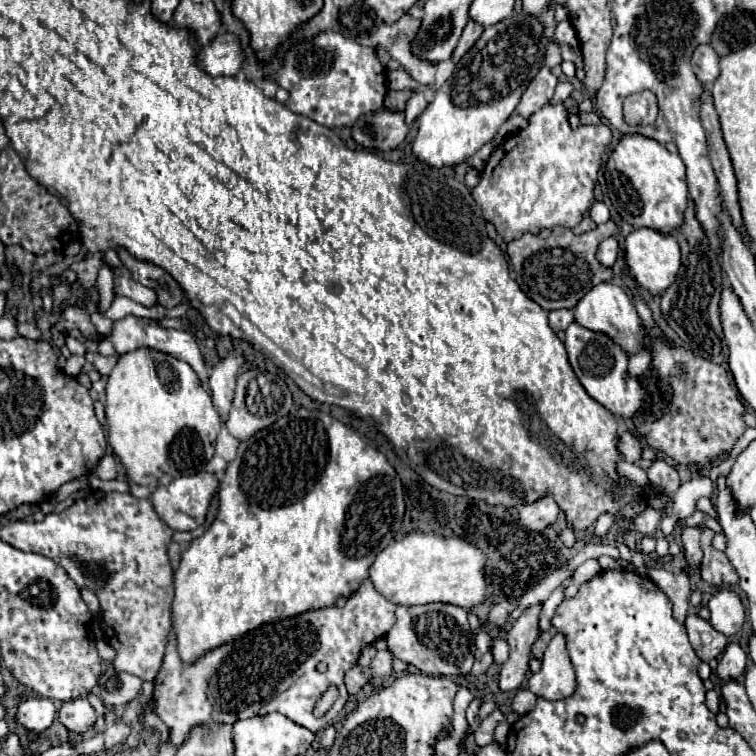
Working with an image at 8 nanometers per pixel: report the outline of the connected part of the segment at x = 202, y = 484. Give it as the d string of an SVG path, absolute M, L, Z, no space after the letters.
M197 472L193 476L175 478L167 486L157 486L153 490L153 494L149 496L149 500L151 500L153 508L155 508L155 512L159 514L159 518L171 530L177 530L177 528L195 530L195 528L203 526L205 514L207 514L207 508L209 508L209 500L211 500L213 492L217 490L217 486L219 486L219 482L215 480L213 474L209 474L209 472Z

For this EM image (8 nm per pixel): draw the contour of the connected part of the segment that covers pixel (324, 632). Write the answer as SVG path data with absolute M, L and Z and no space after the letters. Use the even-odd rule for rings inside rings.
M365 580L357 592L353 592L347 598L347 604L343 608L331 606L331 608L319 608L319 610L309 610L303 612L301 616L277 620L273 624L263 624L259 630L247 632L241 640L233 640L233 644L223 644L221 648L213 648L213 652L207 652L201 656L201 660L195 660L193 664L185 664L179 654L177 654L177 640L173 632L169 632L167 648L165 648L165 658L161 664L161 670L157 672L153 684L153 710L157 716L169 726L171 730L171 740L173 744L181 746L183 740L187 738L189 730L195 724L207 724L207 722L237 722L239 718L251 718L251 716L263 716L267 712L281 712L293 722L305 726L311 732L321 730L323 726L331 724L333 718L343 710L345 700L347 700L347 690L343 684L343 674L345 670L353 668L357 664L357 658L361 650L369 644L373 644L377 638L385 636L389 628L395 624L395 604L383 598L369 580ZM325 662L327 672L317 672L317 664ZM329 686L339 688L339 698L335 700L333 708L323 716L315 718L313 716L313 706L315 702L325 694Z

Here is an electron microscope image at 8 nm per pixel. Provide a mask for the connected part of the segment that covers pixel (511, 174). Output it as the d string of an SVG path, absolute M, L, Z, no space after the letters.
M545 104L539 112L535 112L529 118L527 128L519 130L513 138L495 148L489 162L485 164L485 170L481 172L481 182L477 184L477 188L471 190L473 200L483 210L483 218L495 224L497 234L505 242L521 238L525 232L539 234L539 230L543 228L553 228L553 226L575 228L595 202L593 188L597 182L601 156L609 142L611 142L611 130L605 124L579 126L577 130L571 130L565 106Z

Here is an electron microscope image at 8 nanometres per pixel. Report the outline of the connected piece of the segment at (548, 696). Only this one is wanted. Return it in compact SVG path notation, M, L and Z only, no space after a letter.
M557 634L543 654L541 670L531 674L529 690L545 700L565 700L575 692L575 686L575 670L567 654L565 638Z

